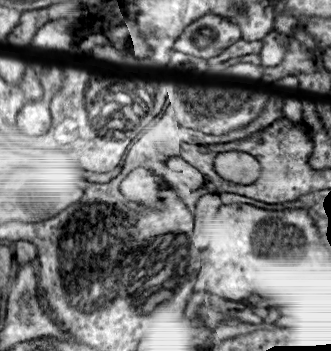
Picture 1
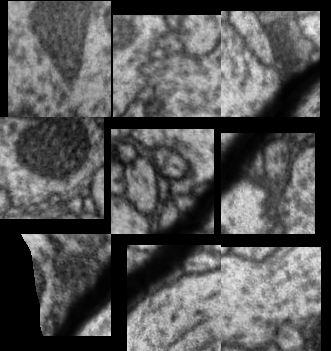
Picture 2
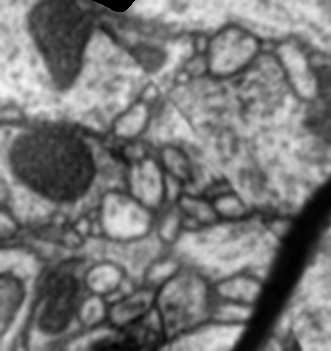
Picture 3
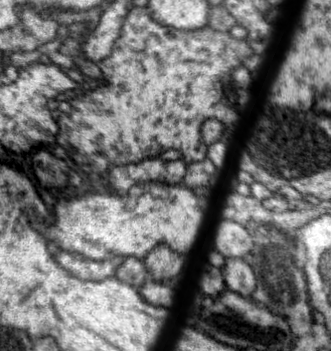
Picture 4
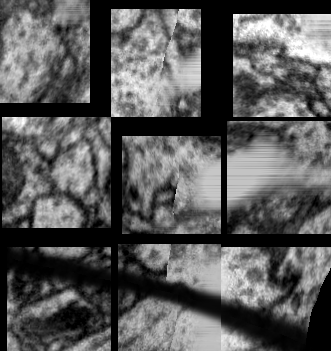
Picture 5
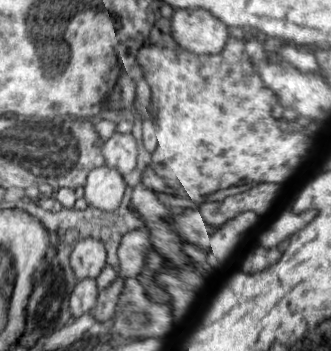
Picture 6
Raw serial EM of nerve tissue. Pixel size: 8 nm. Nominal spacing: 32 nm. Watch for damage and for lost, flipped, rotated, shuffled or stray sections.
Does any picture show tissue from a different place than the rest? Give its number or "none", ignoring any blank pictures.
1

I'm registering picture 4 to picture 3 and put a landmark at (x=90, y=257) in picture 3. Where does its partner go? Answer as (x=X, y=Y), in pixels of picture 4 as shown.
(x=250, y=217)

